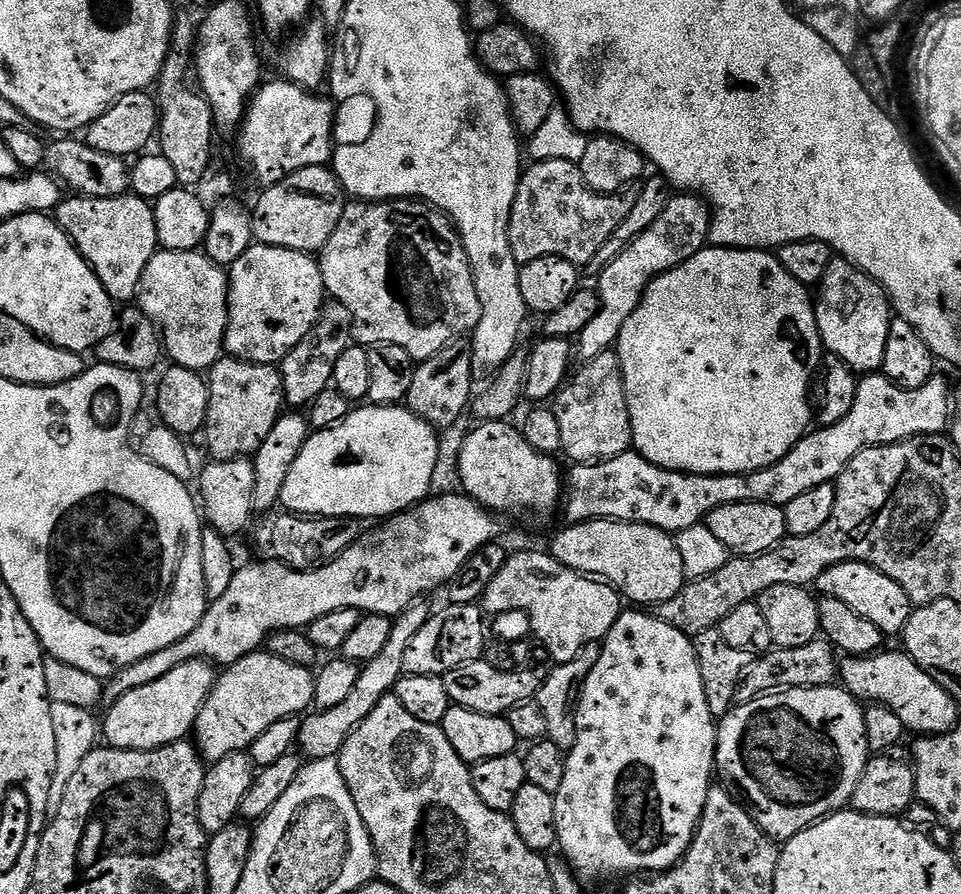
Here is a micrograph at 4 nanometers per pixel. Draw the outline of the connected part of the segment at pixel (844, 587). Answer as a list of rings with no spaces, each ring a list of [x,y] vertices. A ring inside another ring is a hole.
[[[860,560],[838,562],[822,570],[822,574],[816,579],[814,588],[821,597],[834,598],[850,606],[854,614],[862,614],[862,618],[878,626],[878,630],[882,630],[885,637],[899,637],[903,633],[906,622],[910,622],[910,614],[914,607],[910,594],[906,594],[906,590],[902,590],[902,586],[894,582],[894,578],[882,574],[882,570],[864,564]]]

